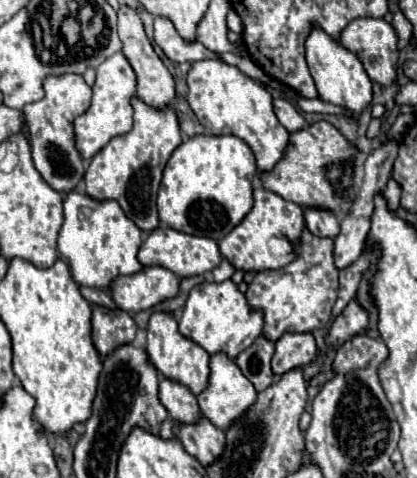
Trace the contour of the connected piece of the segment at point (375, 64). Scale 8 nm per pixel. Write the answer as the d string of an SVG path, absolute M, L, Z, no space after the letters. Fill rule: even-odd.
M372 17L354 19L340 33L340 43L360 57L360 61L364 63L364 69L372 81L376 81L380 85L390 85L396 79L396 63L398 63L396 43L398 43L398 37L396 37L394 27L388 21L372 19Z

